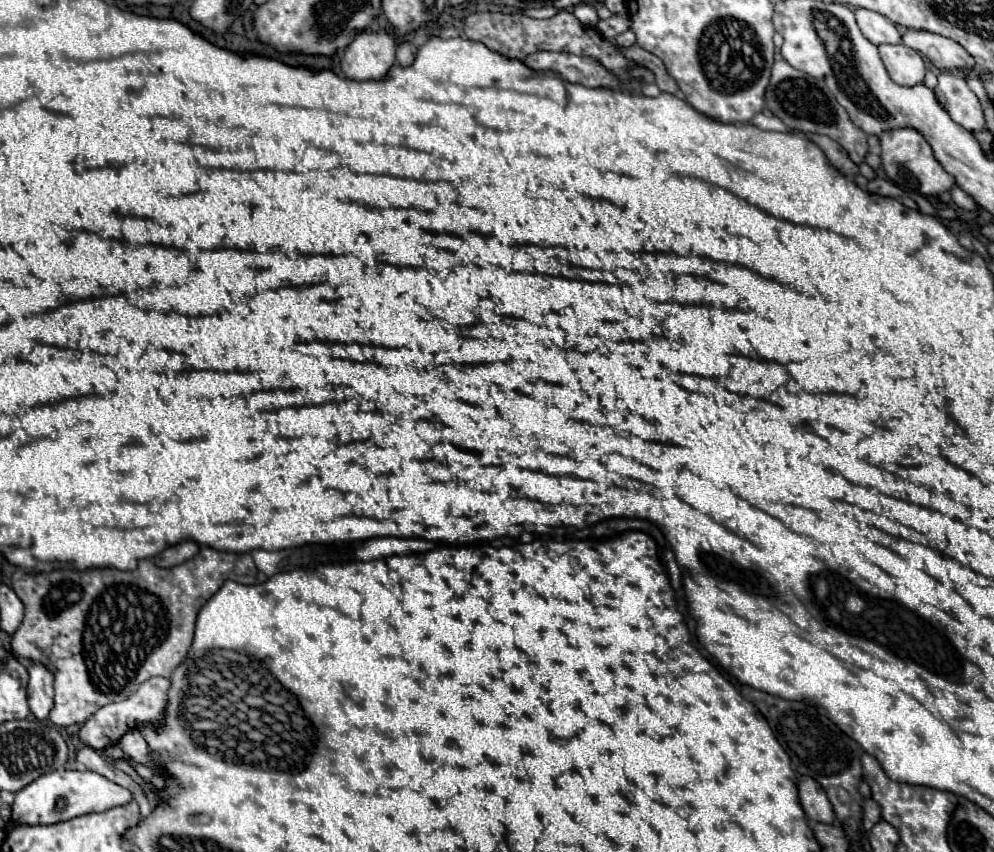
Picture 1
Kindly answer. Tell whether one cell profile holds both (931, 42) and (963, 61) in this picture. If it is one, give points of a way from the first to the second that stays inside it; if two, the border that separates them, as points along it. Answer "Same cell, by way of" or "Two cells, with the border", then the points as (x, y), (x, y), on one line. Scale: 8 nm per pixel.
Same cell, by way of (946, 49)

